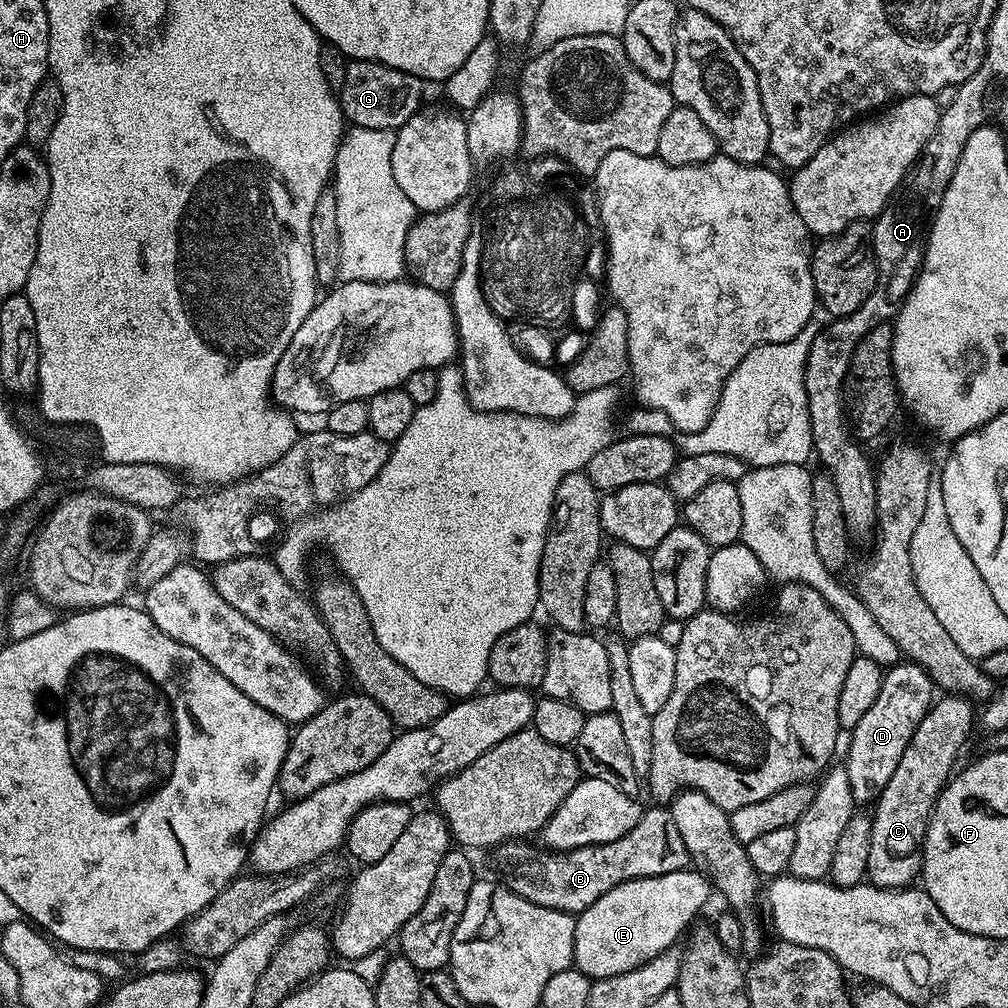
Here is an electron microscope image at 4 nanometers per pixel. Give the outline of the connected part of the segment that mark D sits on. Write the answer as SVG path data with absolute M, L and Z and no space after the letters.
M899 662L884 674L882 690L874 706L862 717L862 722L850 730L852 741L848 744L848 761L843 761L846 778L850 778L852 798L857 805L871 805L882 794L886 782L894 775L894 769L906 750L906 742L914 738L918 722L934 703L934 685L922 666L911 662Z

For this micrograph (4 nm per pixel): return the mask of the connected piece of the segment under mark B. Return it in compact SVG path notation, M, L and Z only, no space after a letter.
M664 806L645 807L640 821L614 842L591 844L569 852L539 850L532 856L528 842L509 842L495 849L496 864L500 867L503 883L526 902L546 906L550 910L579 914L585 912L606 890L614 890L622 882L647 876L661 876L683 872L689 867L690 857L678 826L674 826L671 811Z

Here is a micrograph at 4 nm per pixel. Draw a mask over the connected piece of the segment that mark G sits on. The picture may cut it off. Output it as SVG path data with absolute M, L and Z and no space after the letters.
M354 60L348 64L346 82L338 89L338 99L349 125L395 130L420 111L425 103L424 88L425 81L417 76L407 76L402 70L394 70L373 60Z

